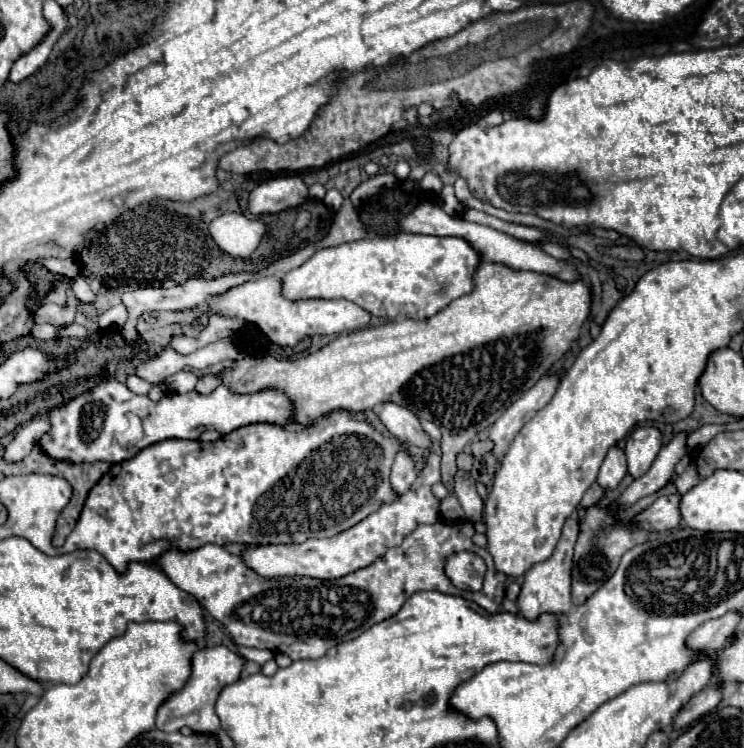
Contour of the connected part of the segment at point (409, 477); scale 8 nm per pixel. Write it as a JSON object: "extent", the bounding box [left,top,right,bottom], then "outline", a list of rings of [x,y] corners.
{"extent":[391,452,417,494],"outline":[[[399,452],[397,458],[395,458],[395,464],[393,464],[393,470],[391,470],[391,488],[395,494],[405,494],[413,480],[417,478],[417,472],[415,472],[415,464],[413,464],[413,458]]]}

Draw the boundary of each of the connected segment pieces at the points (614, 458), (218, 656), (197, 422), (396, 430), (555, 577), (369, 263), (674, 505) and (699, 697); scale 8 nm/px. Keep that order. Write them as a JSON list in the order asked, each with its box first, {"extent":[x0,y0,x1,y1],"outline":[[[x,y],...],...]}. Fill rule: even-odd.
[{"extent":[597,446,627,490],"outline":[[[613,446],[601,468],[599,468],[599,476],[597,476],[597,484],[603,488],[603,490],[615,490],[621,480],[625,478],[627,474],[627,462],[625,462],[625,452],[619,448],[619,446]]]},{"extent":[157,646,245,732],"outline":[[[227,646],[203,648],[193,656],[193,674],[187,680],[185,688],[173,694],[157,712],[157,730],[161,732],[179,732],[183,726],[189,726],[193,732],[215,732],[219,730],[219,720],[215,714],[215,700],[223,686],[233,684],[245,666],[245,658],[229,650]]]},{"extent":[39,378,293,464],"outline":[[[111,378],[87,394],[73,398],[69,404],[51,410],[51,430],[41,438],[39,446],[47,456],[61,462],[117,464],[161,440],[197,440],[203,430],[217,430],[225,436],[241,426],[257,422],[287,426],[293,420],[293,414],[291,400],[275,388],[253,394],[235,394],[221,384],[207,396],[199,392],[167,394],[161,402],[151,402],[147,396],[137,396],[125,384]]]},{"extent":[379,402,433,450],"outline":[[[387,402],[387,404],[383,404],[383,408],[379,412],[379,420],[401,442],[409,442],[411,446],[431,450],[433,442],[431,442],[429,434],[423,430],[419,418],[413,412],[409,412],[407,408],[401,408],[399,404]]]},{"extent":[517,518,579,620],"outline":[[[569,518],[563,526],[561,540],[559,540],[555,552],[551,554],[551,558],[535,564],[525,574],[525,582],[523,582],[521,594],[517,598],[519,614],[523,618],[537,620],[541,614],[553,614],[559,618],[559,616],[569,614],[573,610],[573,602],[571,602],[571,558],[573,558],[573,546],[575,546],[577,536],[579,536],[579,522],[575,518]]]},{"extent":[281,232,477,320],"outline":[[[409,232],[373,236],[317,250],[305,264],[283,274],[281,294],[287,300],[345,298],[379,318],[395,320],[413,316],[423,320],[437,314],[457,296],[471,292],[477,264],[477,252],[461,238]]]},{"extent":[631,494,681,532],"outline":[[[669,494],[657,498],[651,506],[647,506],[643,512],[639,512],[631,522],[647,532],[667,532],[679,526],[681,514],[679,514],[679,494]]]},{"extent":[673,684,721,730],"outline":[[[707,684],[701,692],[697,692],[675,716],[673,720],[673,730],[681,730],[691,726],[695,720],[699,720],[703,714],[711,712],[721,700],[721,686],[717,684]]]}]

